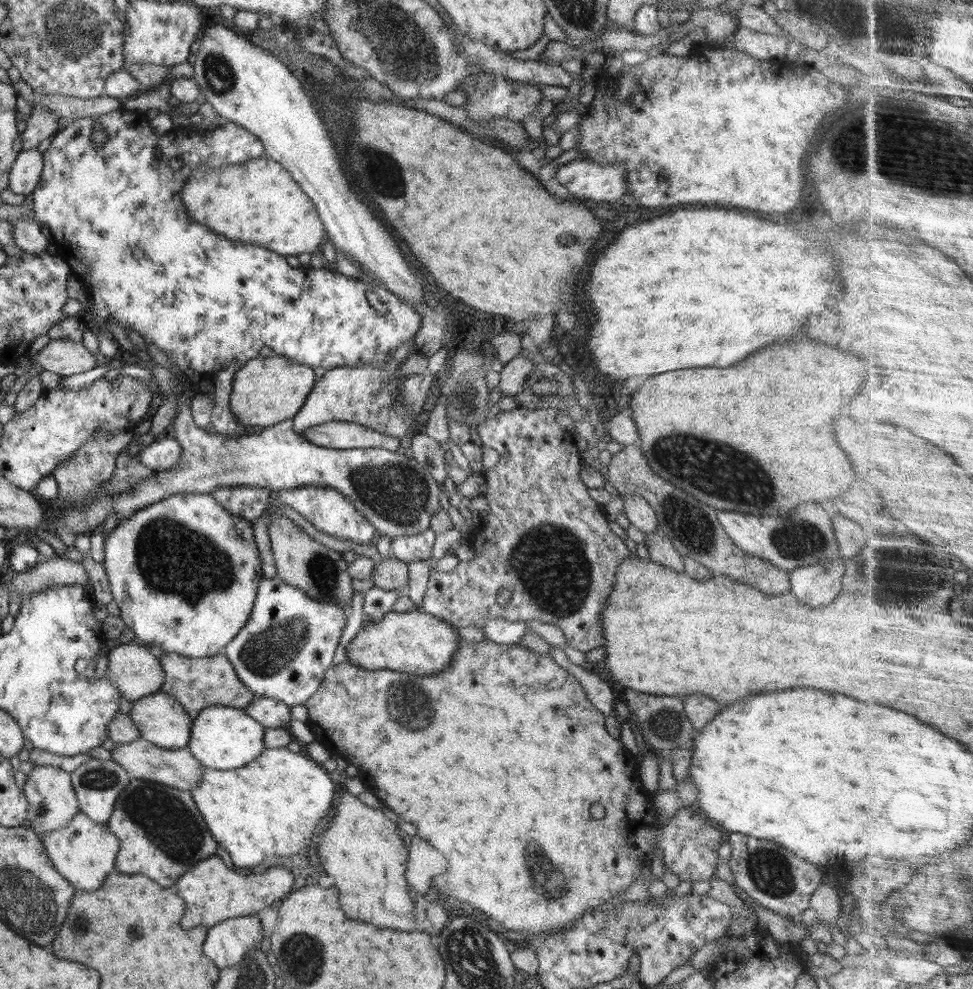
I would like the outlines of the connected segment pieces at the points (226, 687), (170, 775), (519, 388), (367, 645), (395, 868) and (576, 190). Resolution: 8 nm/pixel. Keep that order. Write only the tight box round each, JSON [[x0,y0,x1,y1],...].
[[159,652,257,719],[111,737,203,791],[498,354,535,396],[346,608,461,674],[314,788,448,934],[556,159,629,202]]

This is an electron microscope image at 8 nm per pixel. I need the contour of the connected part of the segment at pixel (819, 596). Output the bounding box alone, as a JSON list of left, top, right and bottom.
[789,560,845,608]

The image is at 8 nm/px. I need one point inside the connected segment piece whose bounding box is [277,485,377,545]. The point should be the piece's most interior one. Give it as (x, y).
(329, 511)

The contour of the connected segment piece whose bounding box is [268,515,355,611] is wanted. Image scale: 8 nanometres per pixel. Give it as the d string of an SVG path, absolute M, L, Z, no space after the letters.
M285 516L270 517L269 522L268 535L270 535L277 576L286 584L304 592L312 600L338 603L349 611L355 593L351 584L352 578L347 573L348 556L334 552L320 542L316 542Z

